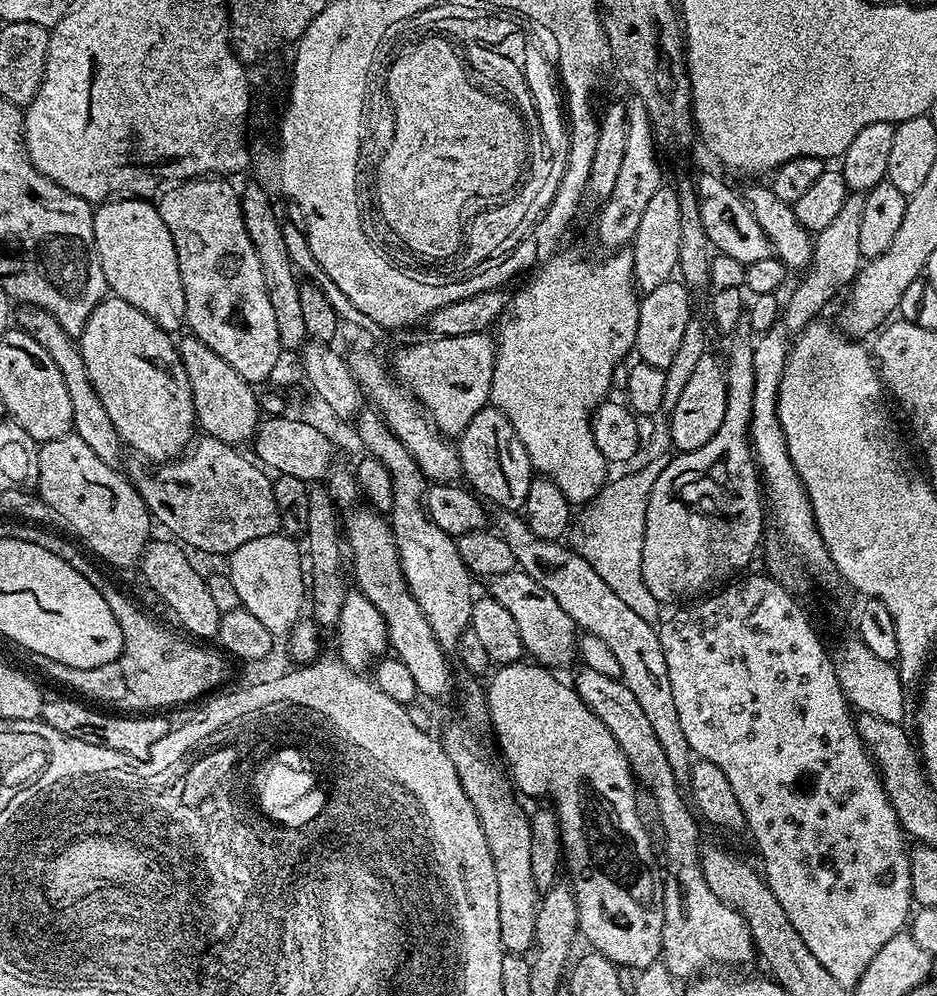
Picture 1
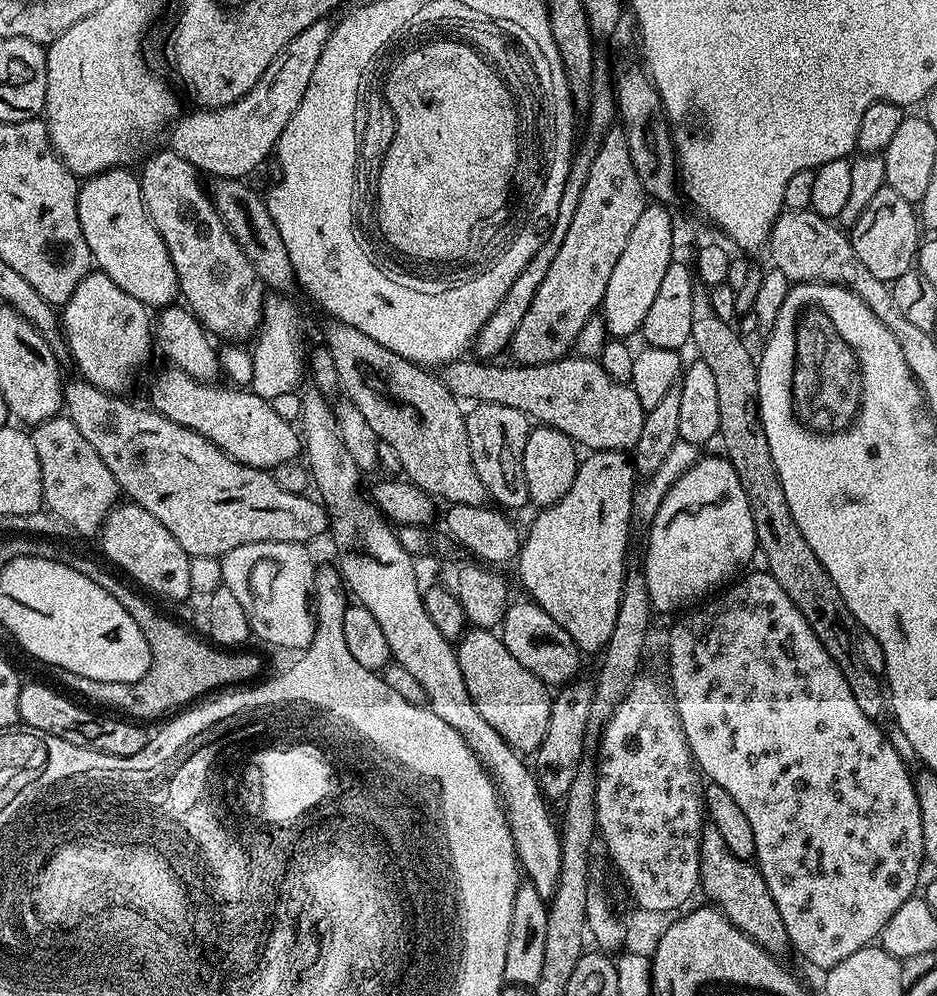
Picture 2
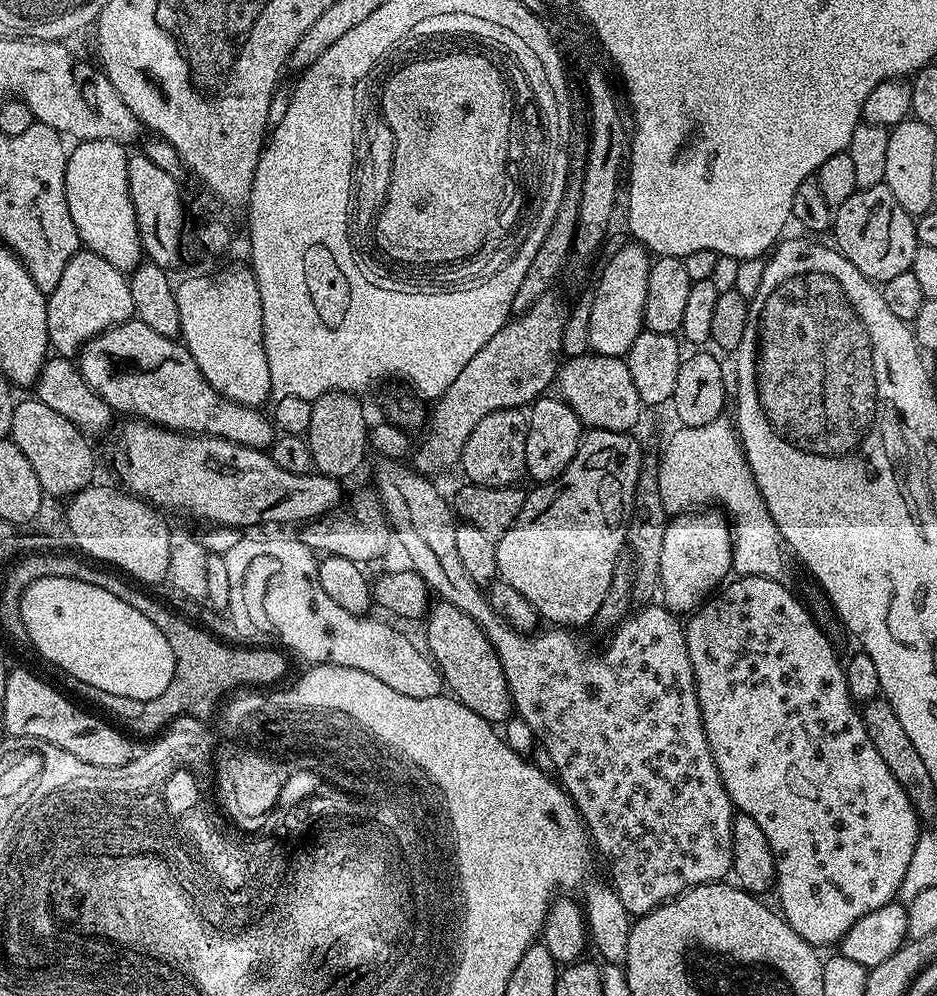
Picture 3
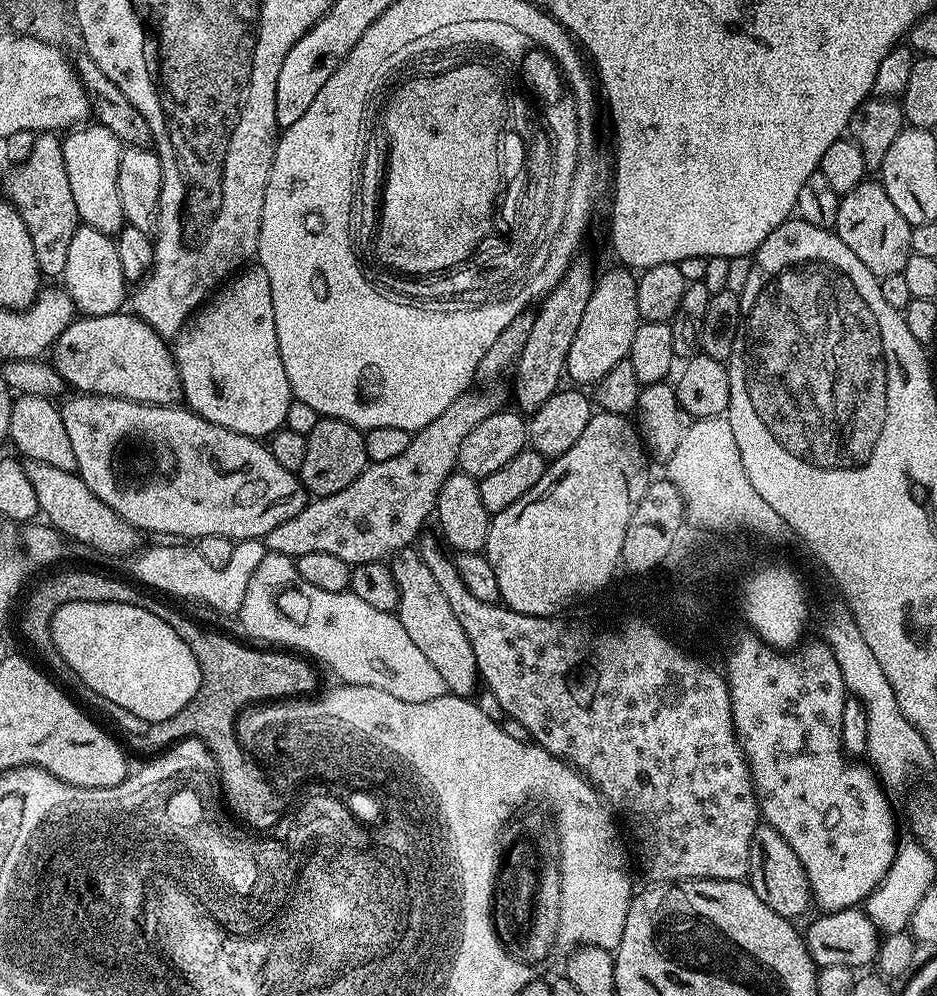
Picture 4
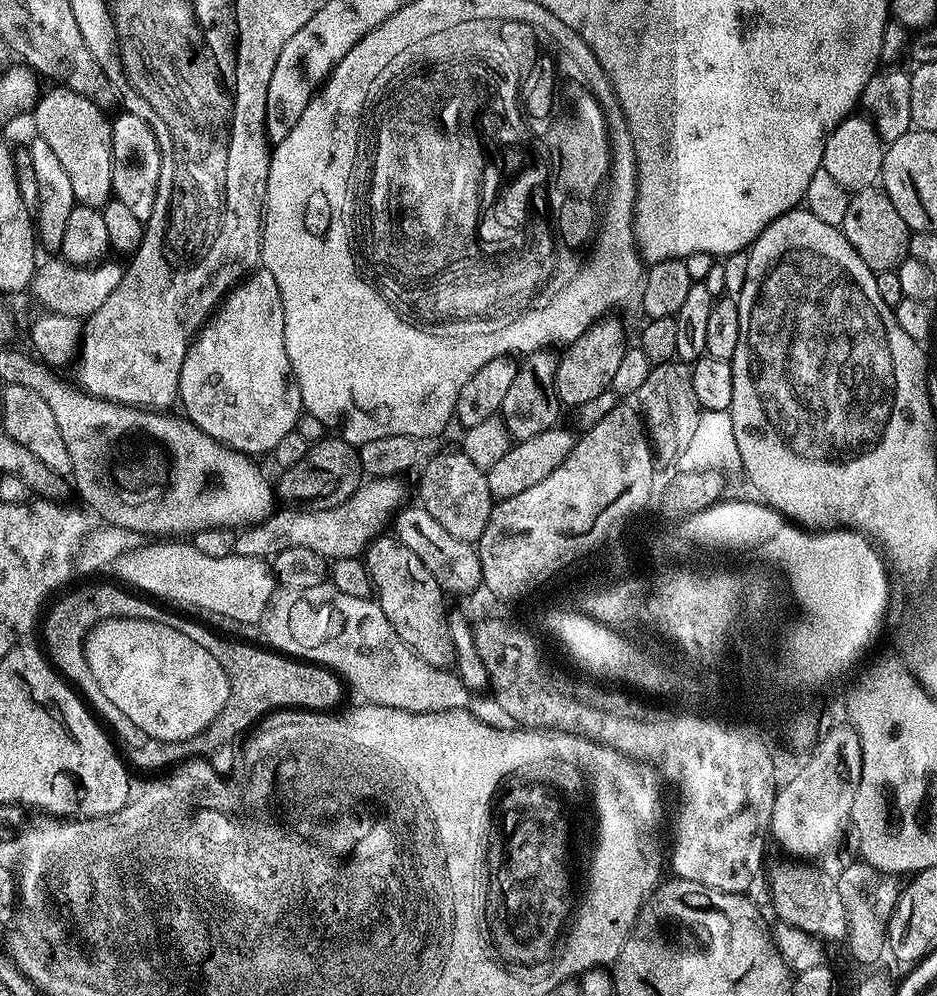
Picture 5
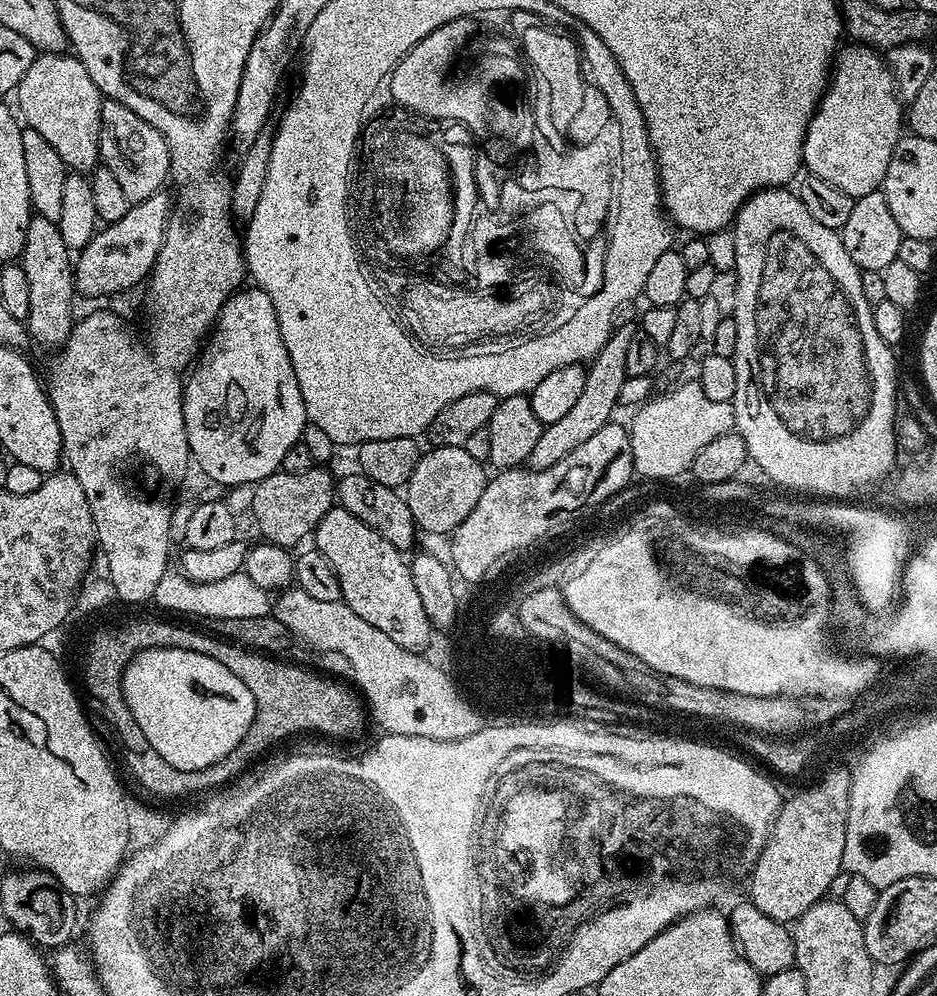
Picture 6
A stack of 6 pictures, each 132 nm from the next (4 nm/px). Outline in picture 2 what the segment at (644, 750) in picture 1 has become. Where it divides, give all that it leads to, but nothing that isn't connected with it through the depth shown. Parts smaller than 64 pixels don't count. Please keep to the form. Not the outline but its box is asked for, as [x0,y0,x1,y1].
[498,599,582,686]

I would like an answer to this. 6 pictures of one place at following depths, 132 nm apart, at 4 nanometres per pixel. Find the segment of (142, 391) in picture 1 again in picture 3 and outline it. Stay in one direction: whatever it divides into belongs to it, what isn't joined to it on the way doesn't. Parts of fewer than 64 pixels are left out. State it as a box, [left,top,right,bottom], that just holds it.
[47,250,133,357]

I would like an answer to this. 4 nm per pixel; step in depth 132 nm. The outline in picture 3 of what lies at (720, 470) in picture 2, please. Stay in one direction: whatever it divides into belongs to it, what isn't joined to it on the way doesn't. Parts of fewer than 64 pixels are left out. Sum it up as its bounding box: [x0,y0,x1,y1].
[659,512,732,616]

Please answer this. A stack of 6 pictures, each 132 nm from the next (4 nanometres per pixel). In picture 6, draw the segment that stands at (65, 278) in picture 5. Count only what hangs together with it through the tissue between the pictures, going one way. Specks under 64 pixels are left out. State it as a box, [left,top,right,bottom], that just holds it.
[75,190,174,297]

